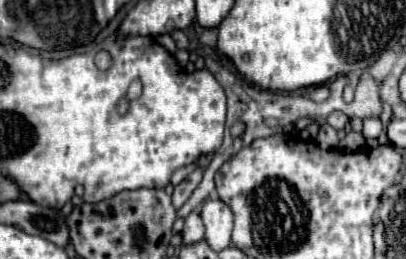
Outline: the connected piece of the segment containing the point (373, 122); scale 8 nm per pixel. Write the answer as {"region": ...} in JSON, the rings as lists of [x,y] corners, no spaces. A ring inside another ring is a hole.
{"region":[[[365,118],[361,134],[363,134],[363,138],[377,138],[381,134],[381,122],[379,122],[379,118]]]}

